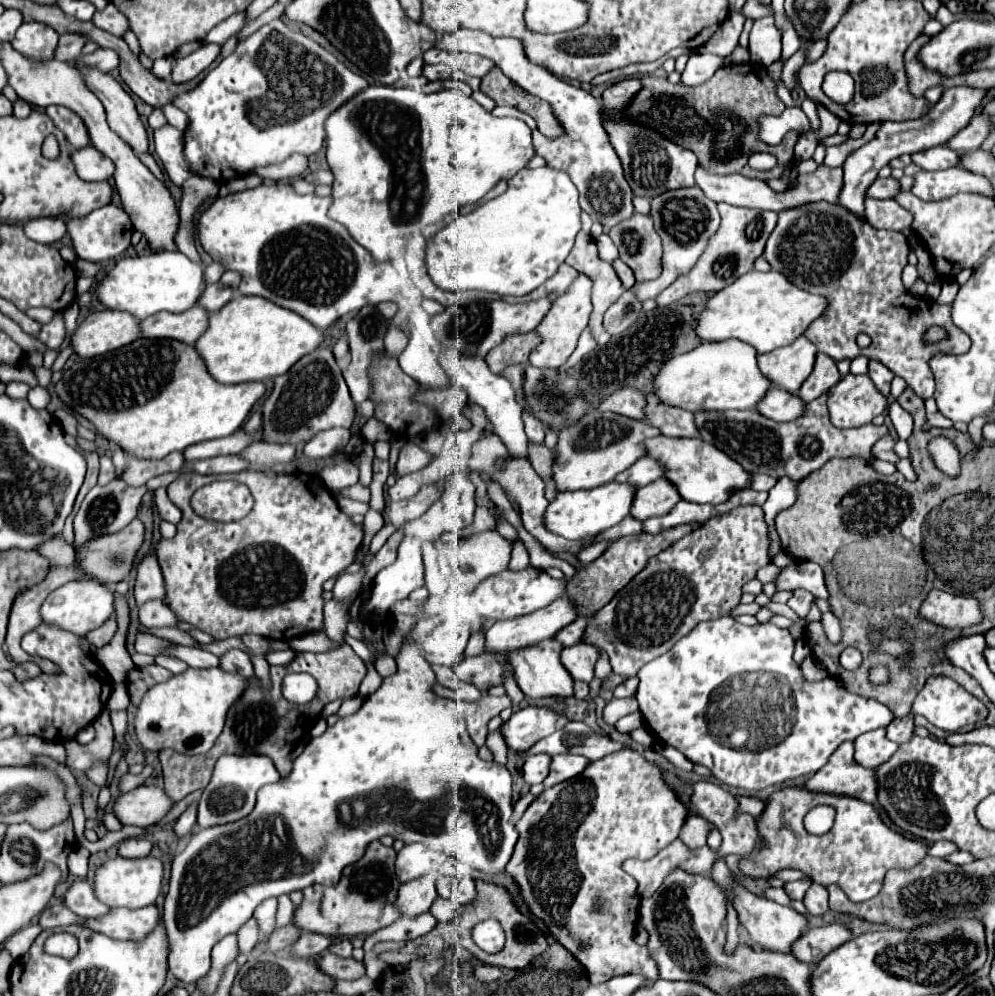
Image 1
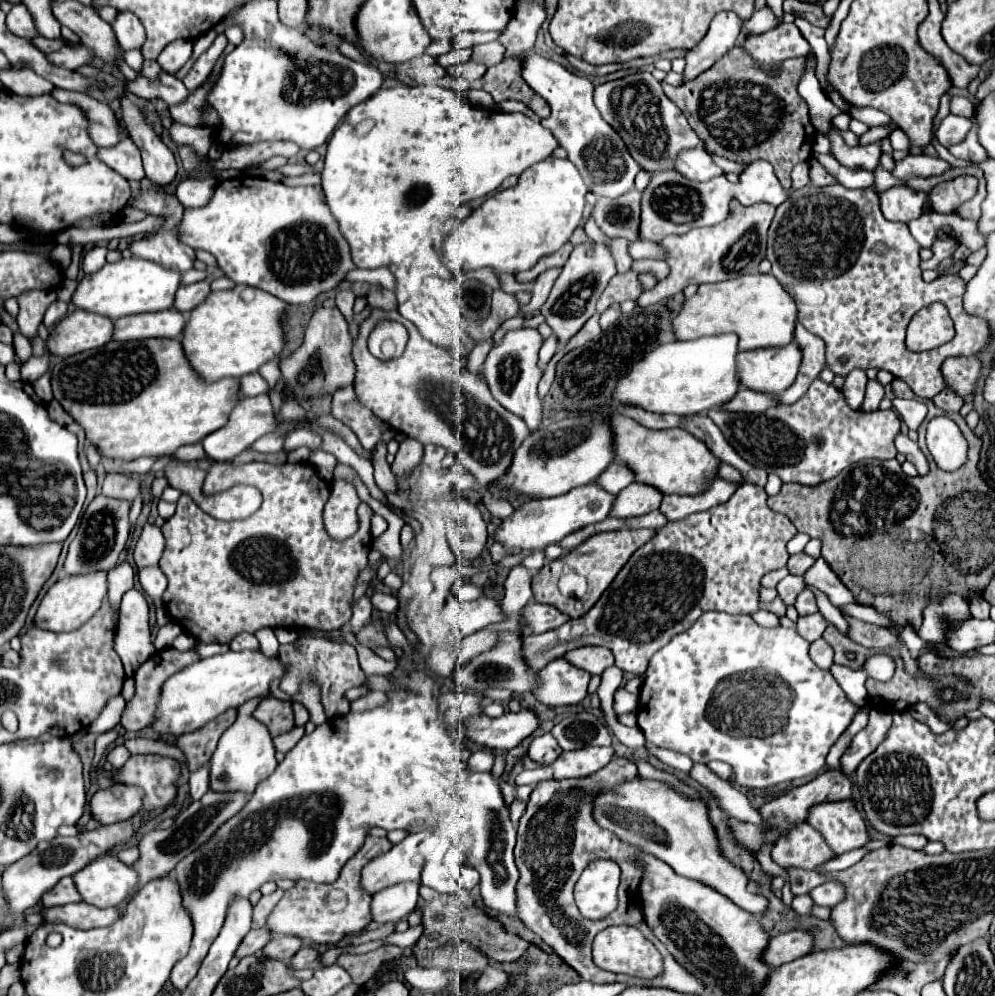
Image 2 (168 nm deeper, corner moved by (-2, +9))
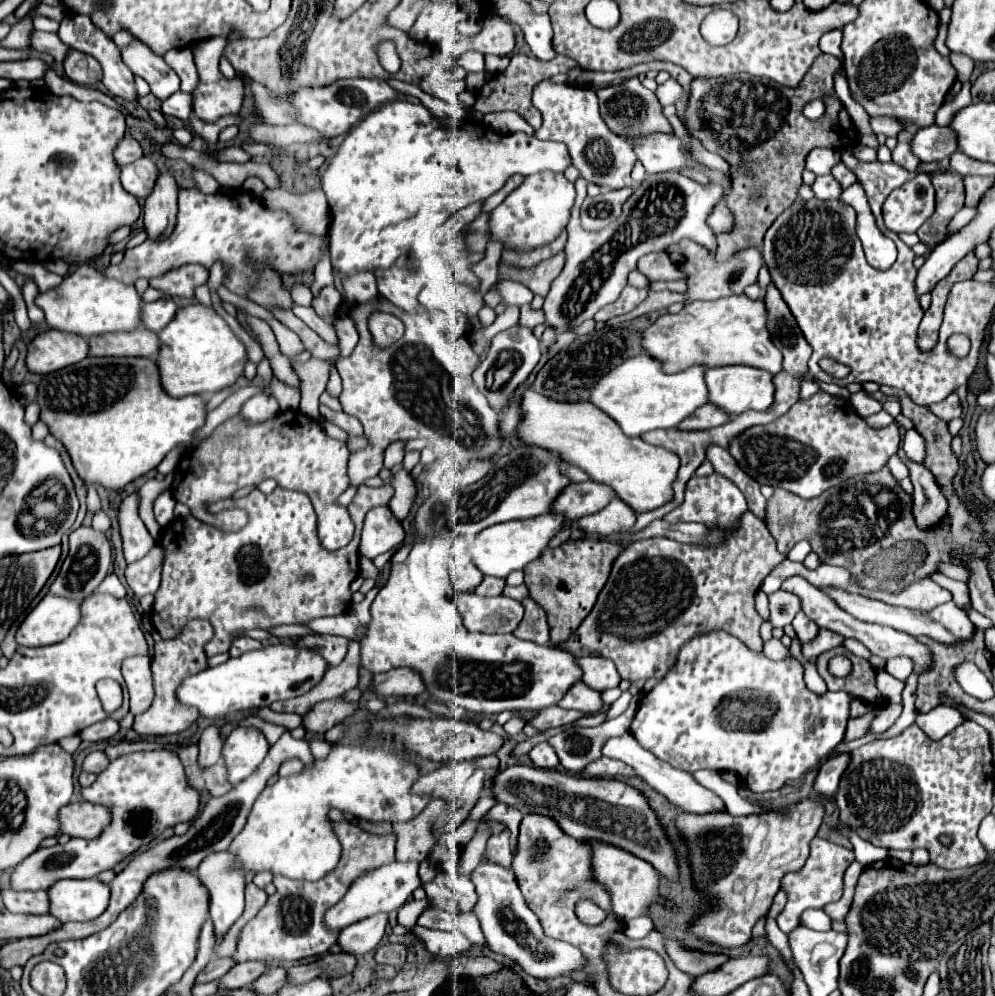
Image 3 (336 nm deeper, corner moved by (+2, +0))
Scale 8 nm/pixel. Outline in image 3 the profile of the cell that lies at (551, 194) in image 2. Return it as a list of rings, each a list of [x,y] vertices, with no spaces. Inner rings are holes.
[[[539,172],[527,176],[489,216],[489,240],[505,244],[509,250],[531,252],[551,244],[569,224],[571,208],[575,204],[575,186],[563,174]]]

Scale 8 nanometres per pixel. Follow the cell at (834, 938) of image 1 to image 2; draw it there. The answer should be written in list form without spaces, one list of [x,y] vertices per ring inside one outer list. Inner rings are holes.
[[[789,931],[777,937],[771,937],[771,941],[767,943],[761,959],[769,965],[769,967],[779,967],[783,963],[795,961],[803,955],[807,955],[811,951],[813,939],[809,933],[805,931]]]

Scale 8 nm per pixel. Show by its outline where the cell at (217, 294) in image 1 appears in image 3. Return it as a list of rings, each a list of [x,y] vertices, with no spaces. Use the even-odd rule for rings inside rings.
[[[161,298],[157,302],[145,304],[143,306],[143,326],[153,330],[153,332],[161,332],[177,314],[179,304],[175,304],[173,298]]]

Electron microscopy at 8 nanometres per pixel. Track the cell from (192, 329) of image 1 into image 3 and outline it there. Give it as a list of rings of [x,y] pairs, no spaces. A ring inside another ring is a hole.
[[[139,326],[131,332],[99,334],[89,338],[91,356],[143,356],[157,358],[161,340],[155,332]]]

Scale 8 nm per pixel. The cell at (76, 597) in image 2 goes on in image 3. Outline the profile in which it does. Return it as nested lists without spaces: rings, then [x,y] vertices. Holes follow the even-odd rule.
[[[47,594],[21,622],[17,630],[19,646],[49,646],[65,640],[79,624],[81,602]]]

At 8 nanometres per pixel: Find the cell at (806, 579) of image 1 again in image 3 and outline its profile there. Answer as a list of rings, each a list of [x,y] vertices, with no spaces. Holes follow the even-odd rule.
[[[823,590],[829,598],[833,598],[845,612],[849,612],[851,616],[863,620],[863,622],[875,622],[881,626],[889,626],[895,628],[899,632],[911,634],[911,636],[929,636],[931,640],[945,644],[945,646],[955,646],[955,642],[967,642],[967,638],[975,636],[975,624],[969,620],[969,616],[959,610],[953,602],[941,604],[931,612],[919,612],[919,610],[909,610],[909,608],[899,608],[893,604],[885,604],[881,600],[873,600],[873,598],[863,598],[859,594],[847,594],[847,590]]]

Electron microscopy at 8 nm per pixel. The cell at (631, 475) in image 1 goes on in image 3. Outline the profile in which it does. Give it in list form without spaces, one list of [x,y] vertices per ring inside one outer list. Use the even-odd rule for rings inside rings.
[[[581,482],[567,486],[559,498],[555,500],[555,506],[551,508],[557,514],[567,514],[567,518],[581,518],[587,514],[595,514],[607,506],[615,498],[615,492],[609,486],[601,486],[601,482]]]

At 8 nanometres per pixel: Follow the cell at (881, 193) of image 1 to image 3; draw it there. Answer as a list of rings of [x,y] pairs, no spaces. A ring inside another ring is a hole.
[[[831,174],[817,176],[817,180],[811,188],[813,188],[813,192],[819,200],[839,200],[839,196],[843,194],[843,188],[839,186],[839,180],[835,180]]]

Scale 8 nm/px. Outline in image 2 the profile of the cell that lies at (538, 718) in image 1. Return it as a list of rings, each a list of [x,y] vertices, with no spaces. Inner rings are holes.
[[[521,709],[519,713],[505,713],[499,719],[491,719],[481,713],[465,721],[465,735],[483,749],[509,751],[529,737],[537,725],[539,717],[527,709]]]

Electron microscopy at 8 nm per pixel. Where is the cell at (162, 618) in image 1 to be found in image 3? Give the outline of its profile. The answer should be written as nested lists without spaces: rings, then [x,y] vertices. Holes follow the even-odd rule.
[[[157,544],[151,554],[147,554],[141,562],[129,564],[125,570],[125,580],[129,588],[135,592],[135,596],[155,594],[161,582],[161,560],[163,560],[163,548]]]

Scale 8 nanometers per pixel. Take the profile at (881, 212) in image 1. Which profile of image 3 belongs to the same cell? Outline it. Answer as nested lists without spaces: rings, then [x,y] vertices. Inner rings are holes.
[[[919,174],[895,188],[885,204],[883,218],[891,232],[917,232],[935,210],[935,190],[929,174]]]

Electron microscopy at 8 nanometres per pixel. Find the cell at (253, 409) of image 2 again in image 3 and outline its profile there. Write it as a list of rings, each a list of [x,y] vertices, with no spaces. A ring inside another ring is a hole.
[[[263,392],[255,394],[253,398],[249,398],[243,406],[241,406],[241,412],[239,416],[245,418],[247,424],[259,424],[259,422],[265,422],[269,418],[273,418],[275,414],[279,414],[279,404],[273,396],[267,396]]]

